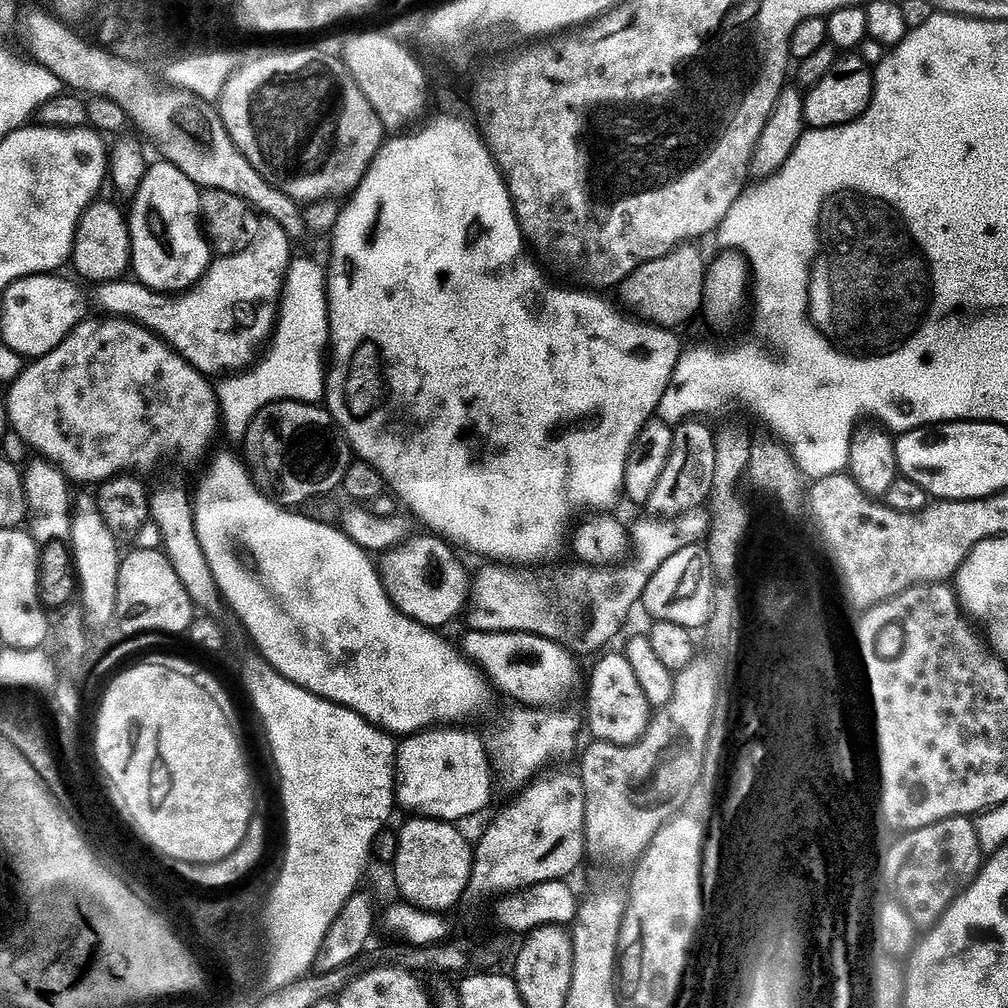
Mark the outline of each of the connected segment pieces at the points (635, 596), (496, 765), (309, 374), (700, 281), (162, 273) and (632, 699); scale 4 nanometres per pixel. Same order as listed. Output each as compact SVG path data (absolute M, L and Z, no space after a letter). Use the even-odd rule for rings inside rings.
M693 510L693 511L690 511L690 512L688 512L688 513L684 513L684 515L683 515L683 516L679 516L679 517L673 517L673 518L647 518L647 519L648 519L648 520L642 520L642 521L640 521L640 522L638 522L638 523L636 523L636 524L635 524L635 525L634 525L634 526L632 526L632 525L631 525L631 528L630 528L630 546L631 546L631 552L630 552L630 557L631 557L631 556L632 556L632 560L631 560L631 561L630 561L630 562L629 562L629 563L628 563L628 564L624 564L624 563L621 563L621 564L616 564L616 565L613 565L613 566L607 566L607 567L595 567L595 566L591 566L591 565L583 565L583 564L573 564L573 565L574 565L574 566L570 566L570 567L568 567L568 568L567 568L567 569L566 569L566 570L565 570L565 572L544 572L544 573L542 573L542 574L541 574L541 576L535 576L535 574L534 574L534 573L532 573L532 572L535 572L535 571L532 571L532 570L517 570L517 569L516 569L516 568L515 568L515 567L512 567L512 566L505 566L505 565L502 565L502 564L498 564L498 563L495 563L495 562L488 562L488 563L485 563L485 564L484 564L484 565L483 565L483 566L484 566L484 567L485 567L485 568L480 568L480 569L478 569L478 570L477 570L477 572L474 572L474 575L473 575L473 576L472 576L472 577L471 577L471 580L470 580L470 587L469 587L469 590L468 590L468 599L467 599L467 603L466 603L466 611L465 611L465 612L464 612L464 613L463 613L463 616L462 616L462 620L465 620L465 622L466 622L466 623L468 623L468 624L469 624L469 625L468 625L468 626L467 626L467 627L468 627L468 628L469 628L469 629L471 629L471 631L473 631L473 632L529 632L529 634L530 634L530 635L538 635L538 636L541 636L541 637L542 637L542 638L544 638L544 639L550 639L550 640L552 640L552 641L553 641L553 642L555 642L555 643L558 643L558 644L562 644L562 645L564 645L564 646L565 646L565 648L567 648L567 649L568 649L568 650L569 650L569 651L570 651L570 652L572 652L572 653L574 653L574 654L575 654L575 655L578 655L578 656L581 656L581 654L590 654L590 653L592 653L592 652L593 652L593 651L594 651L594 650L598 650L598 649L600 649L600 648L602 648L602 647L604 647L604 646L605 646L605 645L606 645L606 644L607 644L607 643L608 643L608 642L610 642L610 641L612 641L612 640L613 640L613 639L614 639L614 638L615 638L615 637L616 637L616 636L617 636L617 635L618 635L618 634L619 634L619 632L620 632L620 630L621 630L621 629L622 629L622 628L623 628L623 626L624 626L624 624L625 624L625 622L626 622L626 620L627 620L627 619L628 619L628 618L629 618L629 616L630 616L630 614L631 614L631 612L632 612L632 608L633 608L633 607L634 607L634 606L635 606L635 605L636 605L636 607L637 607L637 606L638 606L638 605L639 605L639 604L640 604L640 603L641 603L641 602L642 602L642 601L643 601L643 596L644 596L644 592L645 592L645 588L646 588L646 586L648 586L648 585L649 585L649 582L650 582L650 578L652 578L652 577L653 577L653 574L654 574L654 573L656 573L656 572L657 572L657 571L658 571L658 569L660 569L660 568L661 568L661 566L662 566L662 563L663 563L663 562L666 562L666 560L667 560L667 559L668 559L668 558L670 558L670 557L673 557L673 556L674 556L674 554L676 554L676 553L678 553L678 552L679 552L679 551L680 551L680 550L682 550L682 549L686 549L686 548L689 548L689 547L690 547L690 546L691 546L691 545L694 545L694 544L700 544L700 543L701 543L701 542L702 542L702 541L703 541L703 540L704 540L704 539L705 539L705 538L706 538L706 537L707 537L707 534L708 534L708 533L709 533L709 530L710 530L710 528L711 528L711 519L710 519L710 518L709 518L709 515L708 515L708 514L707 514L707 513L706 513L706 512L705 512L705 511L702 511L702 510ZM588 613L589 613L589 614L590 614L590 618L591 618L591 620L592 620L592 624L591 624L591 626L590 626L590 628L589 628L589 629L588 629L588 630L587 630L587 632L586 632L586 630L585 630L585 628L584 628L584 627L582 627L582 626L583 626L583 625L584 625L584 624L585 624L585 622L586 622L586 620L587 620L587 618L588 618Z
M521 707L518 711L512 712L505 718L504 724L490 732L483 733L485 750L488 752L488 759L491 760L491 770L494 773L495 783L504 792L519 793L528 787L533 780L537 779L545 771L547 764L552 764L555 760L568 760L572 755L577 755L576 735L582 732L582 720L568 712L552 712L554 710L541 710L532 707Z
M293 259L288 269L278 313L278 327L270 341L272 349L268 357L266 352L251 370L221 379L221 384L216 388L216 396L220 399L223 435L228 435L236 442L243 441L250 422L254 422L257 414L279 400L320 404L326 396L326 349L329 344L325 269L319 268L312 260Z
M683 243L664 255L657 255L653 261L638 266L627 281L619 286L619 303L635 316L641 316L647 323L654 324L659 329L680 330L683 324L690 323L695 316L699 317L704 306L704 284L707 282L709 269L703 254L695 247L695 243Z
M167 162L153 163L144 176L142 186L131 201L132 212L128 216L128 229L132 235L131 271L136 272L135 279L145 284L154 292L165 294L184 294L197 287L204 275L209 275L214 253L209 245L209 238L202 227L200 213L201 189L194 181L186 178L178 166Z
M627 655L604 656L596 664L596 669L592 672L592 681L588 684L588 720L586 716L586 728L592 731L593 741L604 741L606 743L633 745L637 741L645 739L645 732L650 727L648 721L650 705L646 694L642 694L642 686L638 682L638 677L634 674L630 666Z

